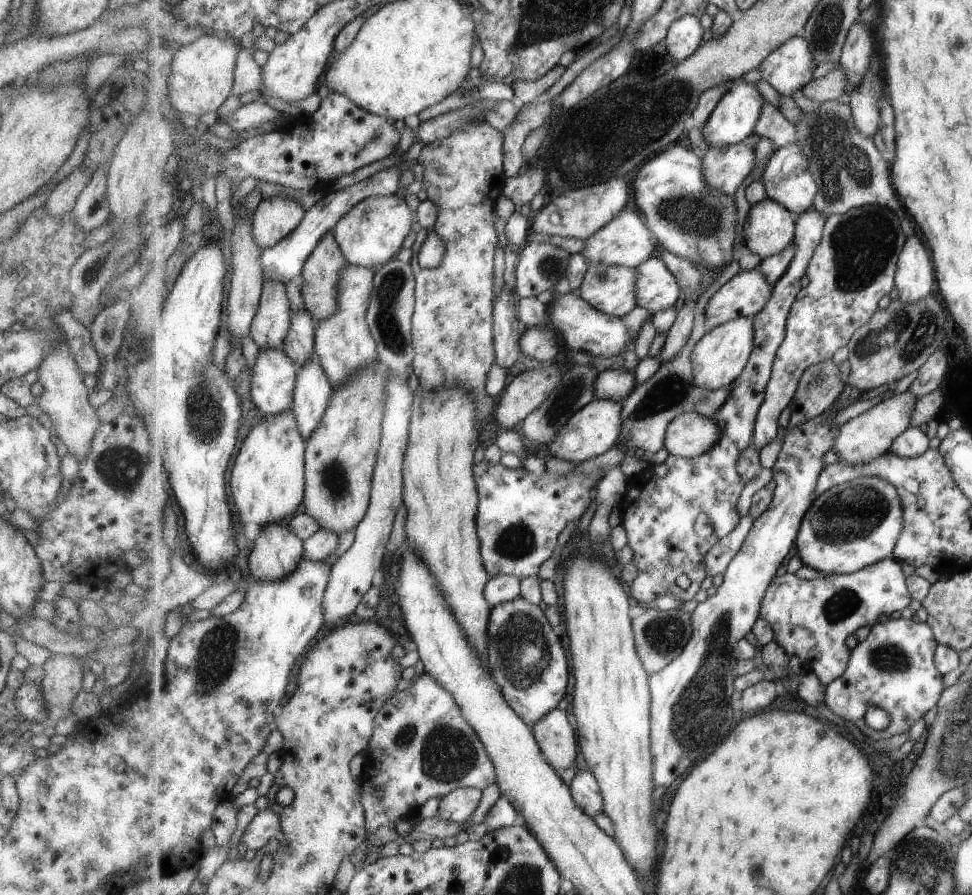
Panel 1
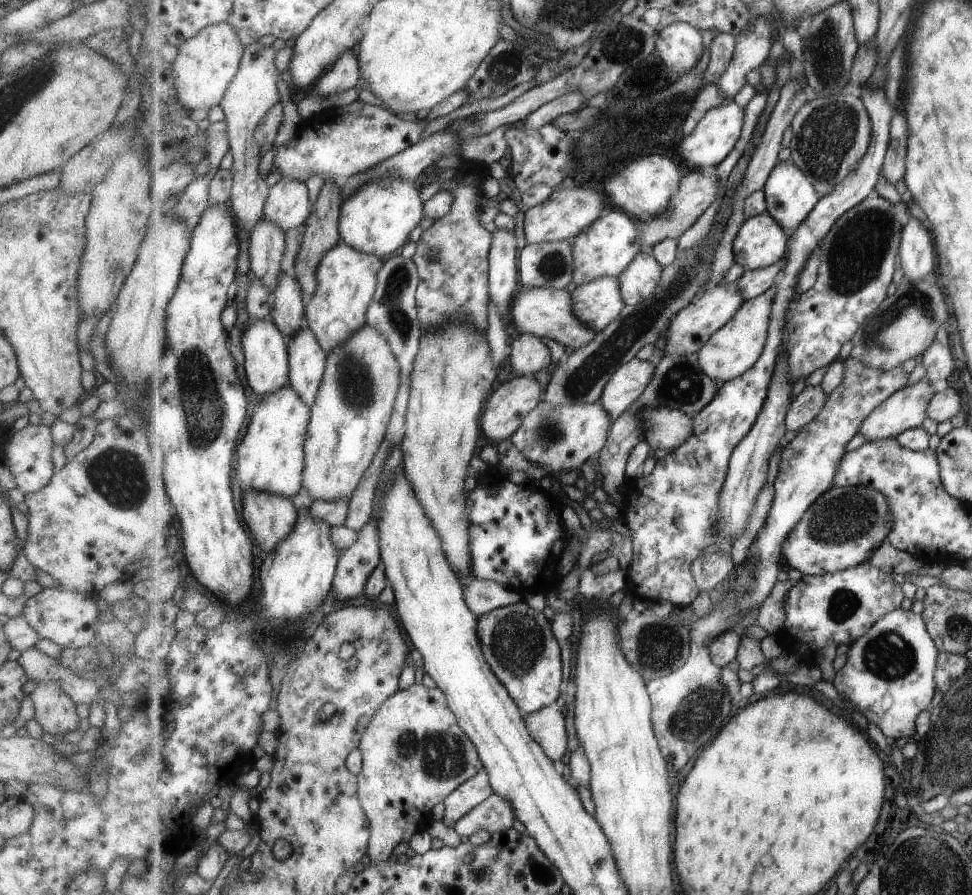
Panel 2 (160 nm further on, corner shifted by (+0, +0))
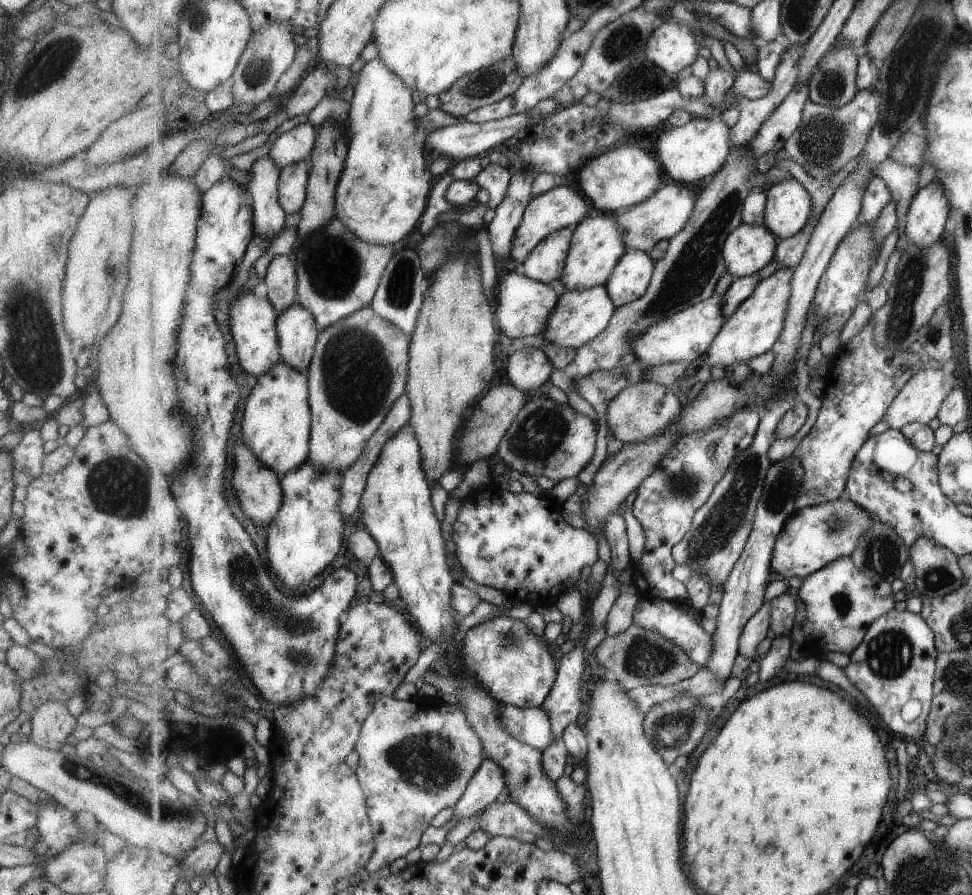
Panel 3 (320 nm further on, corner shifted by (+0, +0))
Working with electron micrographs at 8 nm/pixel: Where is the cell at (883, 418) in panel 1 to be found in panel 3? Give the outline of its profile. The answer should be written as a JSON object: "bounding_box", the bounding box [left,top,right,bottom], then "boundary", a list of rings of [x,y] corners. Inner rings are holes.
{"bounding_box":[884,369,955,429],"boundary":[[[921,369],[911,380],[903,387],[898,397],[891,403],[887,409],[884,420],[889,428],[899,429],[912,422],[925,423],[926,425],[937,418],[942,409],[943,401],[950,396],[950,392],[955,388],[955,376],[947,374],[941,369]]]}

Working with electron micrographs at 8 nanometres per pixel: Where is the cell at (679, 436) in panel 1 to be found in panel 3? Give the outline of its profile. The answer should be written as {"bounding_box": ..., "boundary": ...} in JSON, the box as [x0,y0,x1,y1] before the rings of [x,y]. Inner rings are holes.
{"bounding_box":[606,381,685,444],"boundary":[[[641,381],[628,386],[610,400],[606,414],[609,428],[615,439],[623,444],[638,443],[656,437],[670,429],[680,419],[685,402],[679,400],[674,388],[651,381]]]}

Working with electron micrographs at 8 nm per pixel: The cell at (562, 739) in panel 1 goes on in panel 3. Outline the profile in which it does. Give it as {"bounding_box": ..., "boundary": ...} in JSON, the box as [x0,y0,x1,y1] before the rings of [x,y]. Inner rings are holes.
{"bounding_box":[500,704,557,751],"boundary":[[[501,704],[500,715],[504,726],[515,738],[536,749],[544,751],[557,740],[550,716],[541,707],[522,709]]]}

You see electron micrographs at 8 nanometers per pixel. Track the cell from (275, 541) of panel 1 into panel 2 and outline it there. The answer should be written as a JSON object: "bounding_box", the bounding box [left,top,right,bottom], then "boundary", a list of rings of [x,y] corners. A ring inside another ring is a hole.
{"bounding_box":[245,490,298,556],"boundary":[[[250,490],[245,492],[245,520],[267,556],[293,533],[298,525],[298,510],[285,495]]]}

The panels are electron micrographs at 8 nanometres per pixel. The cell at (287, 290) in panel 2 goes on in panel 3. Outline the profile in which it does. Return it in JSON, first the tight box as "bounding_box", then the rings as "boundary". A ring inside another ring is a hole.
{"bounding_box":[264,255,299,314],"boundary":[[[277,255],[267,267],[264,276],[269,289],[268,297],[279,314],[284,313],[295,303],[299,303],[296,294],[298,278],[295,265],[293,256]]]}

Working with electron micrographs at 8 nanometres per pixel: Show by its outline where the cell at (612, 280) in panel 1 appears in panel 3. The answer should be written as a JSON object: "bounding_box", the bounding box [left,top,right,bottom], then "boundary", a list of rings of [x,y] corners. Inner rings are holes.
{"bounding_box":[541,284,615,351],"boundary":[[[606,284],[584,291],[566,291],[557,301],[541,335],[546,342],[578,351],[582,346],[594,341],[610,325],[615,309],[615,303],[611,300]]]}

